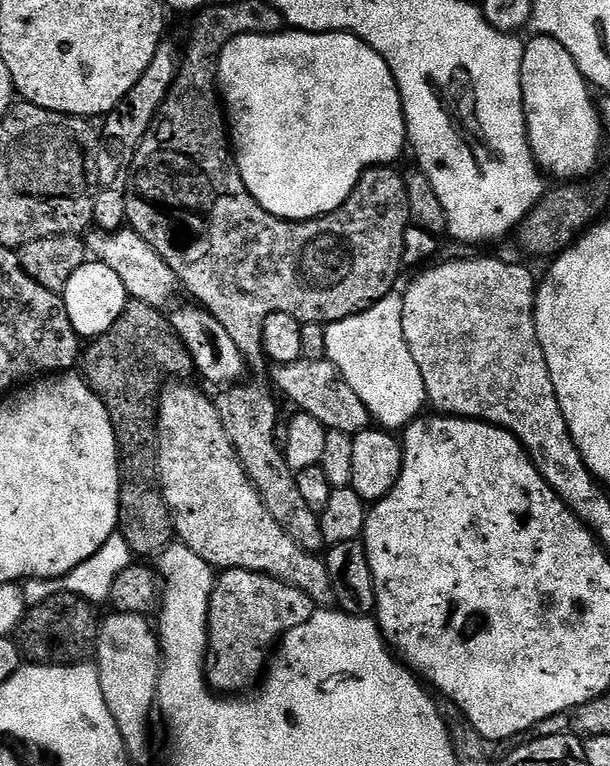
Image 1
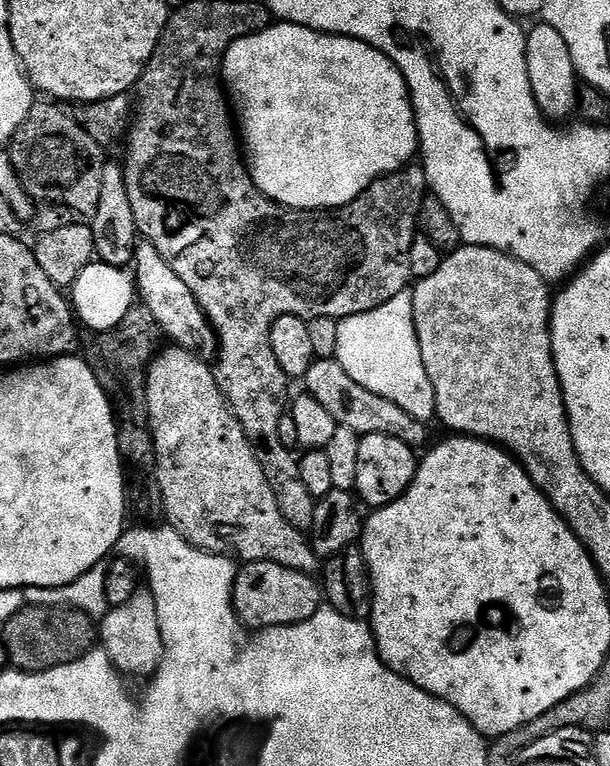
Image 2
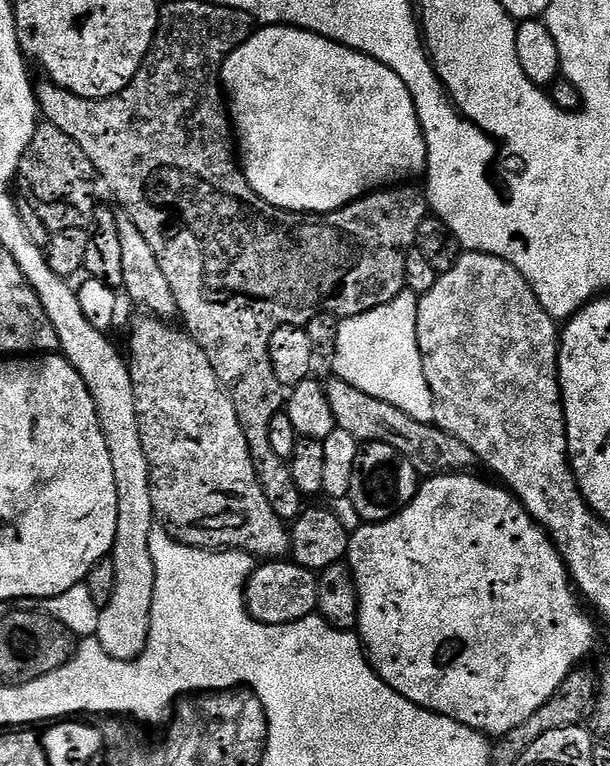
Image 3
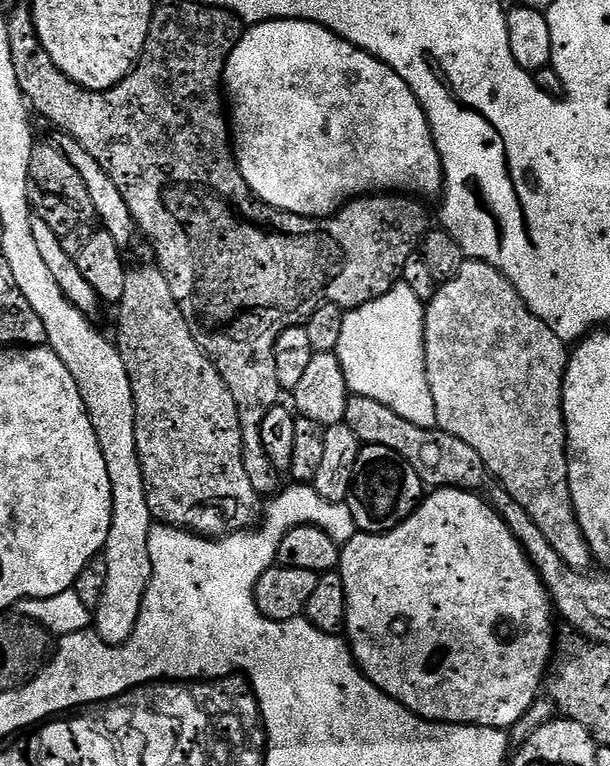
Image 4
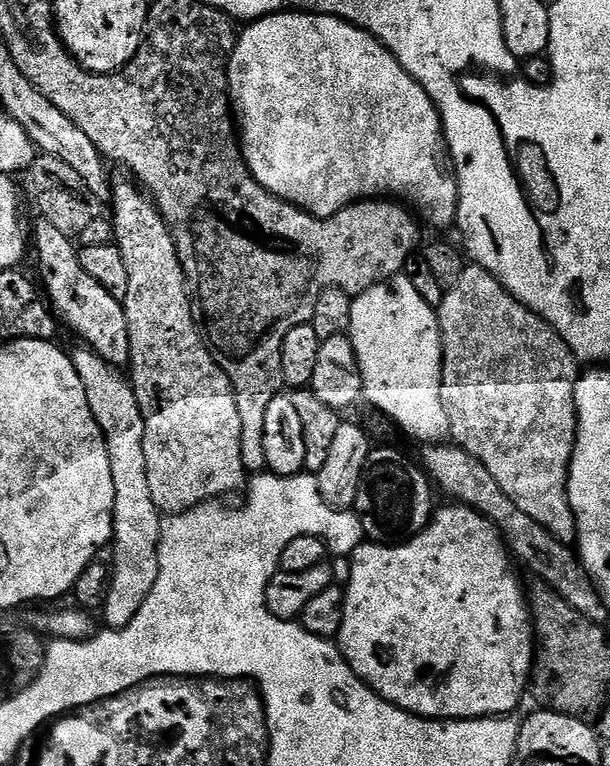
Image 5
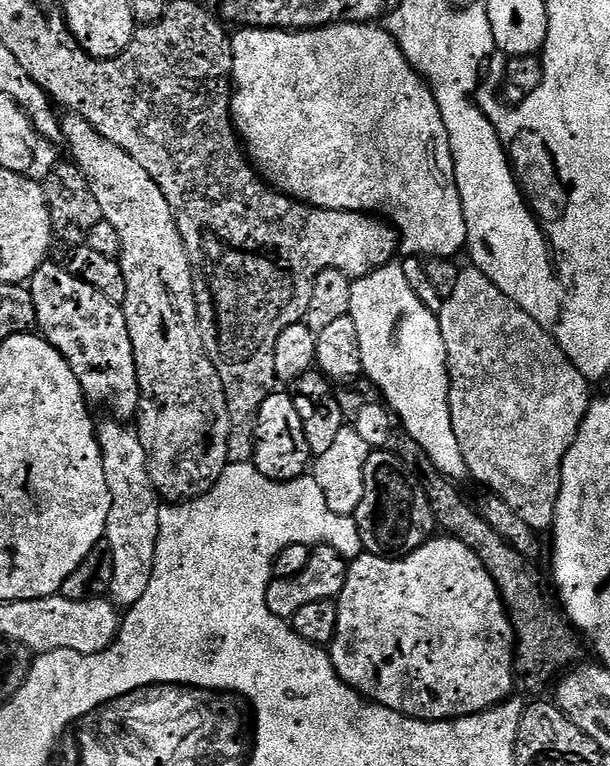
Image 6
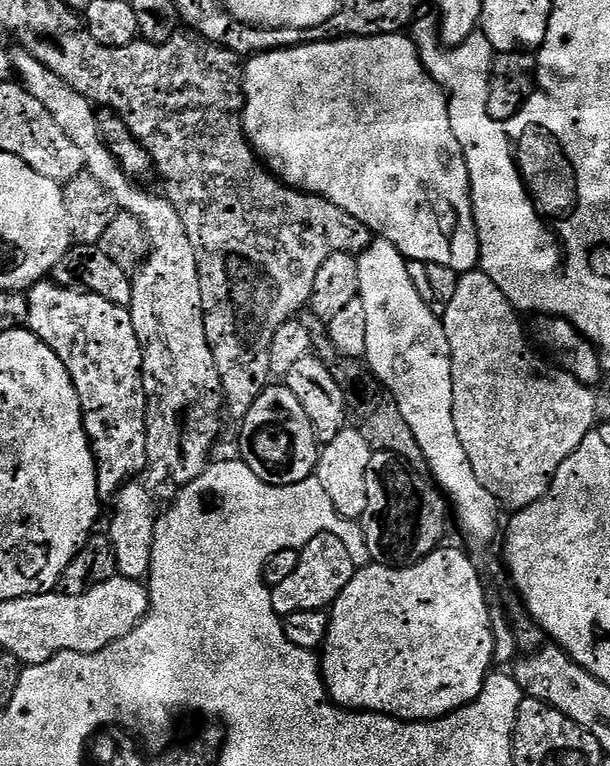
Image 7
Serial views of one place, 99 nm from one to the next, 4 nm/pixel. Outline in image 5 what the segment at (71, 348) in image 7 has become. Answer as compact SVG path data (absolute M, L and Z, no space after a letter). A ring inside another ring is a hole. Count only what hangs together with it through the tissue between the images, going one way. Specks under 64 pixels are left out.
M43 218L37 219L36 224L36 256L40 259L40 280L43 295L50 305L51 311L58 317L59 323L64 324L76 336L81 336L83 343L96 352L113 366L128 364L128 350L130 342L128 338L128 327L126 326L126 314L123 303L120 303L107 292L106 287L100 285L86 274L79 261L79 251L74 243L73 237L62 234L58 226L53 226L51 222L46 222Z

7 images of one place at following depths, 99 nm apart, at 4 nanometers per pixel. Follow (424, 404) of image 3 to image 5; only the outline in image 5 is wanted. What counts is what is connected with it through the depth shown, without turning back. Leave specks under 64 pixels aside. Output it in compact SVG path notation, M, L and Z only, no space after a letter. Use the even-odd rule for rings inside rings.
M406 274L392 276L391 279L384 280L382 283L374 285L370 290L360 293L359 296L351 301L350 339L352 342L352 350L356 358L356 365L360 367L360 377L364 383L363 399L365 401L368 399L378 411L385 412L406 435L413 436L416 440L421 440L421 445L439 444L447 441L450 436L448 419L446 418L446 406L442 406L441 370L444 363L444 351L441 350L439 315L433 308L433 305L431 308L422 298L413 282L407 276Z

